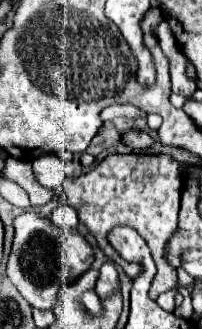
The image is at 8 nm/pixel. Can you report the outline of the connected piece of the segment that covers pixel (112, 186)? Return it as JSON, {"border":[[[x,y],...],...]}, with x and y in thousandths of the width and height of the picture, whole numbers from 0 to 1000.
{"border":[[[545,468],[436,529],[327,547],[297,614],[386,638],[396,675],[426,681],[515,772],[564,796],[594,796],[594,778],[535,742],[535,705],[554,693],[644,687],[723,729],[782,815],[733,888],[772,912],[802,888],[871,869],[871,815],[812,790],[812,748],[881,681],[891,559],[881,492],[832,468]]]}

